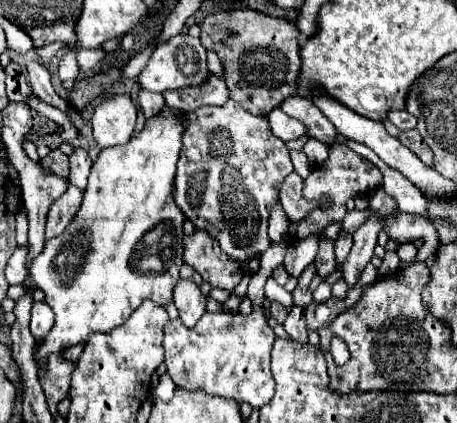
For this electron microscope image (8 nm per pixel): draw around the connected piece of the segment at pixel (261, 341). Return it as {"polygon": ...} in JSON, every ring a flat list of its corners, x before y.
{"polygon":[[275,243,261,255,260,268,251,277,247,290,253,303,250,315,230,311,206,313,194,329,184,327,180,319,168,321,164,327,164,363,178,387,204,389,210,395,250,403,250,407,262,407,274,397,270,351,276,335,264,317,264,286,272,271,283,264,285,255,286,247]]}

